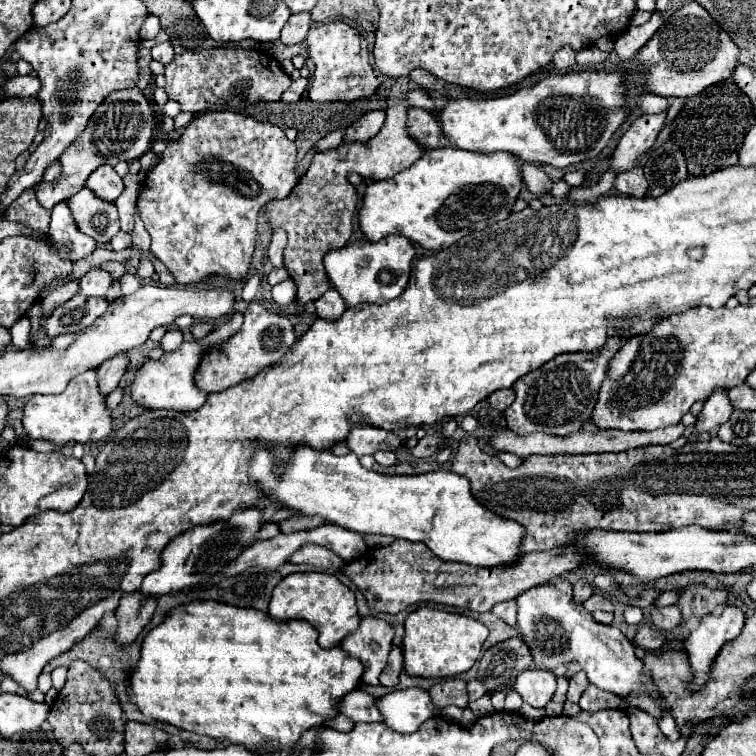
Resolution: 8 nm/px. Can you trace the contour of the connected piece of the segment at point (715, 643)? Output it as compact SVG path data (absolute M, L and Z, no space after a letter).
M726 605L720 615L708 613L700 619L700 625L684 641L690 655L690 665L694 669L692 689L700 689L706 683L706 673L712 667L712 659L718 655L724 643L740 635L744 621L746 615L736 605Z

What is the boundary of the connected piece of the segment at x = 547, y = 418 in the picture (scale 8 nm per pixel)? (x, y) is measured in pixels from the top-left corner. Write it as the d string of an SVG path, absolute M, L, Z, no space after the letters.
M608 337L608 343L600 351L558 355L552 361L544 363L540 369L516 381L516 401L504 411L508 429L512 429L518 435L544 431L560 437L580 431L592 417L594 405L598 401L598 391L604 379L608 377L610 359L614 357L614 353L620 351L622 343L622 337Z

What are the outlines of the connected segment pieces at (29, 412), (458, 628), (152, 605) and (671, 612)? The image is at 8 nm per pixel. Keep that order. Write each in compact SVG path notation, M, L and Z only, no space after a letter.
M90 369L74 377L60 395L32 395L24 407L24 431L34 441L48 441L52 445L66 445L70 441L86 445L106 441L114 429L112 411L106 407L106 395L100 393L98 371Z
M420 607L404 621L404 671L412 677L454 677L468 671L480 657L482 643L488 637L486 625L460 613Z
M142 591L124 593L116 609L116 619L118 619L116 641L132 643L140 635L142 627L150 621L156 609L156 601L158 599L154 595L144 595Z
M678 605L652 609L652 623L654 623L658 629L672 631L676 625L682 623L682 611L680 611Z

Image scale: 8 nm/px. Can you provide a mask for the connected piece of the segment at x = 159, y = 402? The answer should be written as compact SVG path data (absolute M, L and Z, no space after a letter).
M184 341L180 349L172 353L164 353L160 361L148 359L142 369L136 373L136 379L132 383L132 397L138 405L148 409L170 409L170 411L196 411L200 405L204 405L208 393L200 391L196 385L196 373L202 361L202 347L198 343Z

